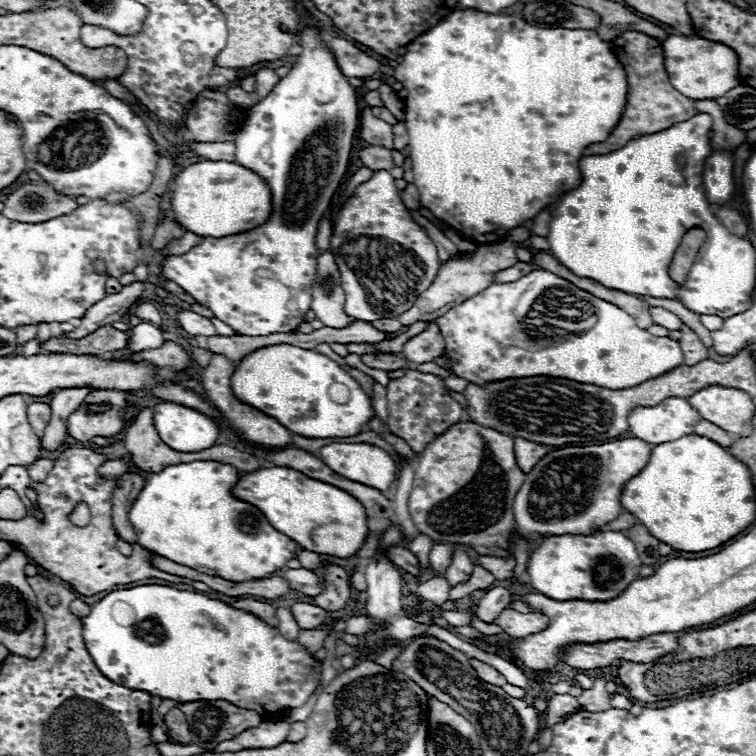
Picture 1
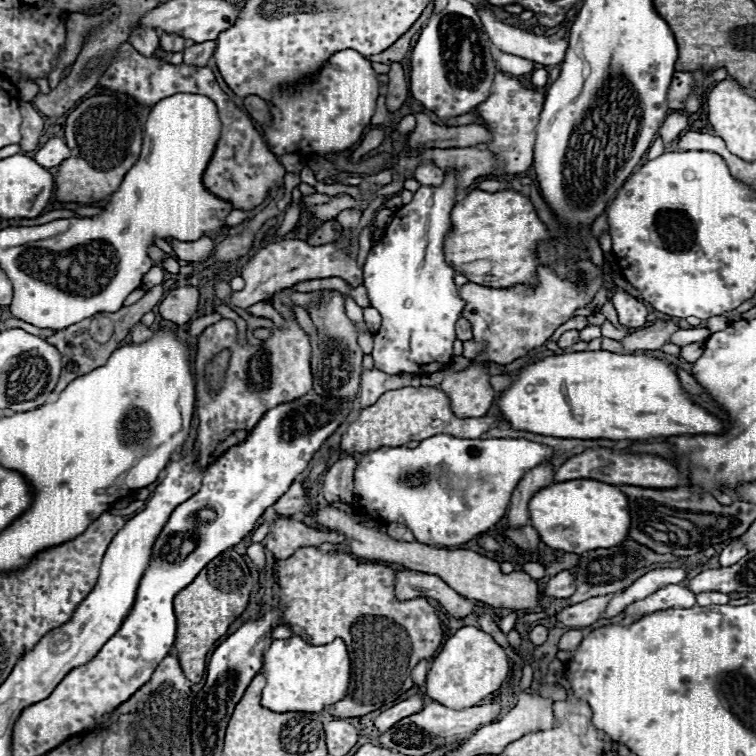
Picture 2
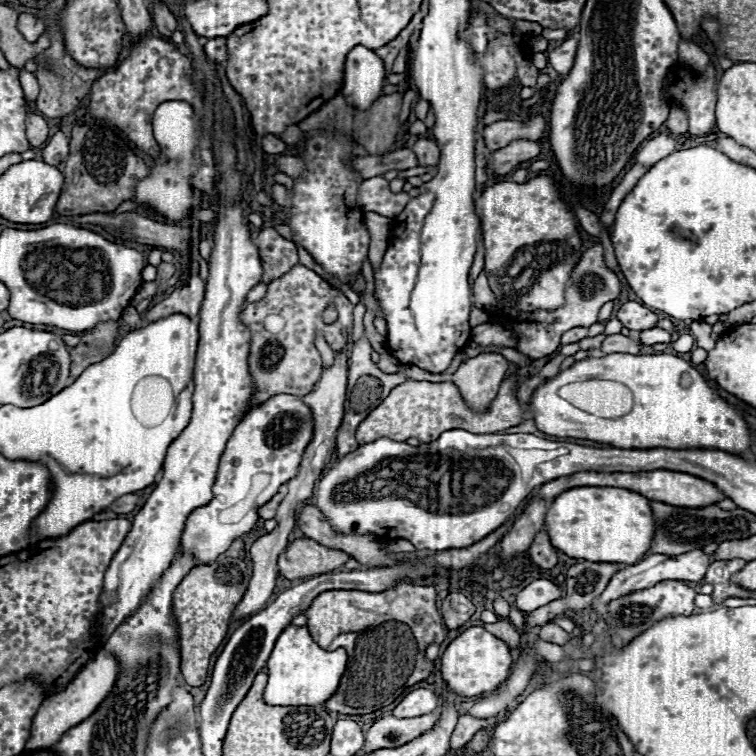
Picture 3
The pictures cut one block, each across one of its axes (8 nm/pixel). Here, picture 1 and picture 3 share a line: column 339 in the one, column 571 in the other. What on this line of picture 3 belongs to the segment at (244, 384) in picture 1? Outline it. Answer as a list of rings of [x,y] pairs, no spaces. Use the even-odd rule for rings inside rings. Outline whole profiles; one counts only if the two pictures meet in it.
[[[606,354],[602,358],[584,358],[556,376],[546,378],[530,398],[528,404],[534,414],[534,424],[548,436],[586,438],[602,444],[616,444],[616,448],[704,448],[724,452],[750,450],[748,424],[740,412],[726,404],[710,390],[706,378],[692,368],[690,362],[672,354]],[[584,380],[614,380],[630,388],[634,406],[628,414],[618,418],[592,416],[556,394],[558,388],[570,382]]]

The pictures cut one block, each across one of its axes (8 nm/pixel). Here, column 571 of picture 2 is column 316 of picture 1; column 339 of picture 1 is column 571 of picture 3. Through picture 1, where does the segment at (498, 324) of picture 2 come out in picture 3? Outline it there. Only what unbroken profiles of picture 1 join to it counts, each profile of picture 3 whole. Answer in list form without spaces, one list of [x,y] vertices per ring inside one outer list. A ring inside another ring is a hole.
[[[596,244],[592,248],[588,248],[582,258],[578,260],[578,264],[572,268],[566,290],[564,290],[564,306],[556,308],[556,310],[534,310],[534,312],[522,312],[522,310],[508,310],[508,308],[500,308],[500,302],[496,300],[496,296],[492,294],[488,278],[484,276],[484,272],[474,281],[473,286],[473,303],[476,308],[480,308],[482,312],[486,312],[492,322],[498,322],[500,326],[504,326],[506,330],[510,330],[516,338],[516,346],[514,350],[520,354],[526,354],[528,358],[536,360],[548,354],[554,354],[560,346],[560,336],[576,326],[592,326],[598,320],[598,312],[602,308],[602,304],[616,300],[620,294],[620,280],[618,276],[606,268],[604,258],[602,258],[602,246]]]

